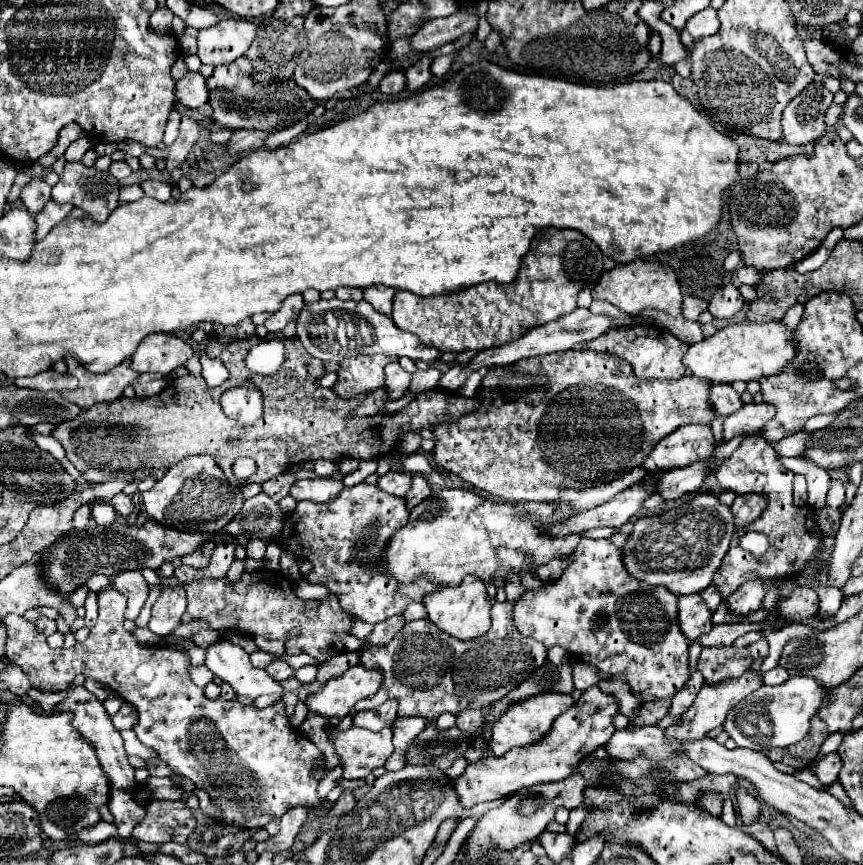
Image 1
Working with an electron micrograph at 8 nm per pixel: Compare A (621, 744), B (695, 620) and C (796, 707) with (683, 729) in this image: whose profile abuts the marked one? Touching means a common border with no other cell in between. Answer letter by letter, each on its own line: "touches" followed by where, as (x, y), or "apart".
A: touches (668, 739)
B: apart
C: touches (739, 702)

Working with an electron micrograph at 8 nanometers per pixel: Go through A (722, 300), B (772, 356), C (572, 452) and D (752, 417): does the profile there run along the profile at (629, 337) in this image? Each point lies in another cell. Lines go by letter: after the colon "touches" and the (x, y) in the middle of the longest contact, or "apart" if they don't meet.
A: apart
B: touches (682, 359)
C: touches (631, 366)
D: apart

